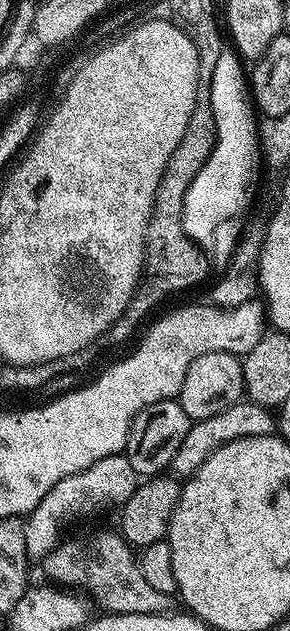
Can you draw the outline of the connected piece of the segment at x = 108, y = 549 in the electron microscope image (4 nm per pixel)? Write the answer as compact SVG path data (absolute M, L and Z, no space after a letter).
M112 531L112 533L95 533L92 537L87 537L84 541L67 541L64 540L62 543L57 544L55 549L52 550L46 558L41 561L41 567L44 571L48 573L50 580L54 584L60 587L66 587L70 590L82 591L96 606L100 605L101 610L106 611L107 613L132 613L133 615L149 615L150 613L165 613L172 608L171 600L173 600L172 594L162 593L161 591L156 591L150 583L145 580L145 575L141 575L141 567L139 566L139 558L137 556L136 550L132 546L128 545L126 539L123 538L122 533L118 531Z

